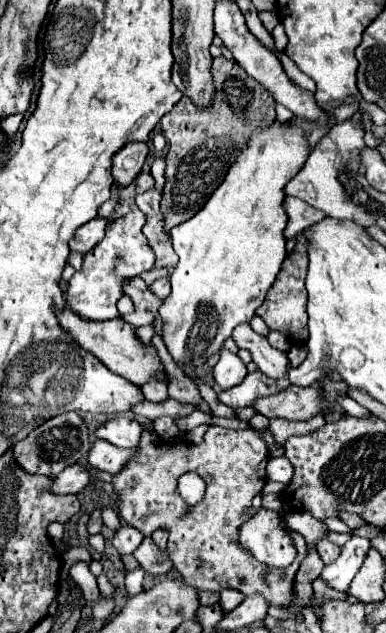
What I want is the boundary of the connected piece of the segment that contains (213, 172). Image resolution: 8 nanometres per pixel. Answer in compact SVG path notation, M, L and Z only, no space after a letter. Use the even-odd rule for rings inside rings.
M214 58L212 76L216 84L216 96L210 108L198 110L186 96L160 120L162 134L166 136L170 150L166 154L166 186L162 196L162 212L166 228L172 228L192 218L220 186L228 168L238 158L238 152L248 146L252 130L270 126L276 118L276 102L272 94L250 78L234 60Z

